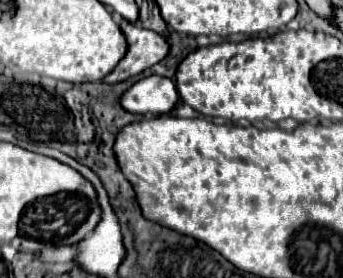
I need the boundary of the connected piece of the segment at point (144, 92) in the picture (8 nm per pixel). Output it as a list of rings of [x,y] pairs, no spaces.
[[[150,75],[136,81],[120,97],[120,105],[130,113],[168,113],[178,101],[178,91],[172,79]]]

